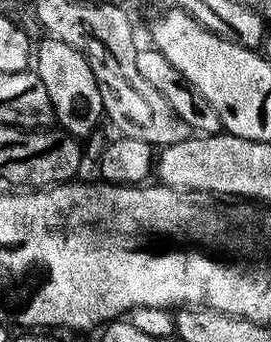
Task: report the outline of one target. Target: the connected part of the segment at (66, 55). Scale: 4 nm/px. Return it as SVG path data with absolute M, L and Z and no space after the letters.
M49 36L36 46L36 72L40 80L44 80L44 89L52 100L54 121L65 133L73 138L85 140L103 121L100 88L96 84L96 76L92 76L92 68L88 68L88 60L72 48L72 44L64 44Z

